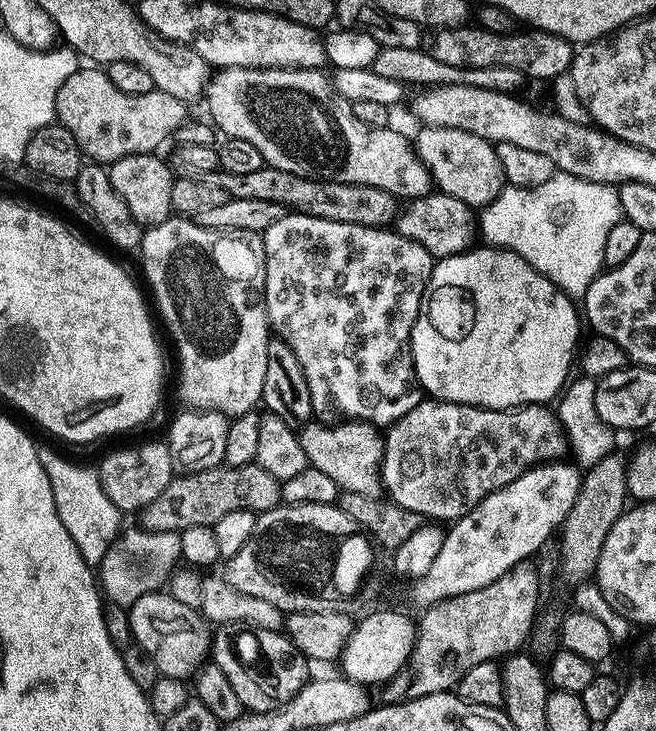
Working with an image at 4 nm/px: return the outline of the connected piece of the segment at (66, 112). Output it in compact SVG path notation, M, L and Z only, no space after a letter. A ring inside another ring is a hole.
M110 62L106 71L96 66L88 66L85 72L73 70L56 95L56 120L70 130L70 134L74 134L81 153L92 152L91 159L104 166L123 156L155 153L155 148L167 140L171 141L176 131L189 119L184 108L187 108L185 101L153 90L150 74L146 74L142 66L134 66L134 62Z

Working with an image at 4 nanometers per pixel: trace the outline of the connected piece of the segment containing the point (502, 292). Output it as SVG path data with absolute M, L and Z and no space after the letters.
M495 246L473 247L471 250L458 253L456 256L437 259L432 266L432 279L428 281L428 290L424 293L424 302L412 327L410 355L413 359L412 370L417 385L422 386L431 399L444 400L448 404L469 404L475 408L523 408L529 404L547 405L561 395L562 387L569 379L568 359L575 357L582 336L576 333L576 323L581 323L582 316L573 303L573 297L567 296L557 284L552 284L530 262L521 260L517 252L505 251Z

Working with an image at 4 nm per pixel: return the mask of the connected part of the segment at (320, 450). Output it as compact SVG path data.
M353 419L344 422L348 424L336 424L333 428L328 424L316 423L305 423L301 427L304 429L299 429L298 432L301 448L306 450L309 465L328 475L340 492L377 495L380 488L378 473L384 453L381 433L376 433L379 432L377 425Z

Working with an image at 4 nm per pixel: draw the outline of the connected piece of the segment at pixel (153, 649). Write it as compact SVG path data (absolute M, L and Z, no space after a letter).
M167 591L150 592L138 598L127 614L135 647L146 650L154 658L154 666L158 666L161 676L184 680L209 659L212 647L209 621L197 609L176 601Z

